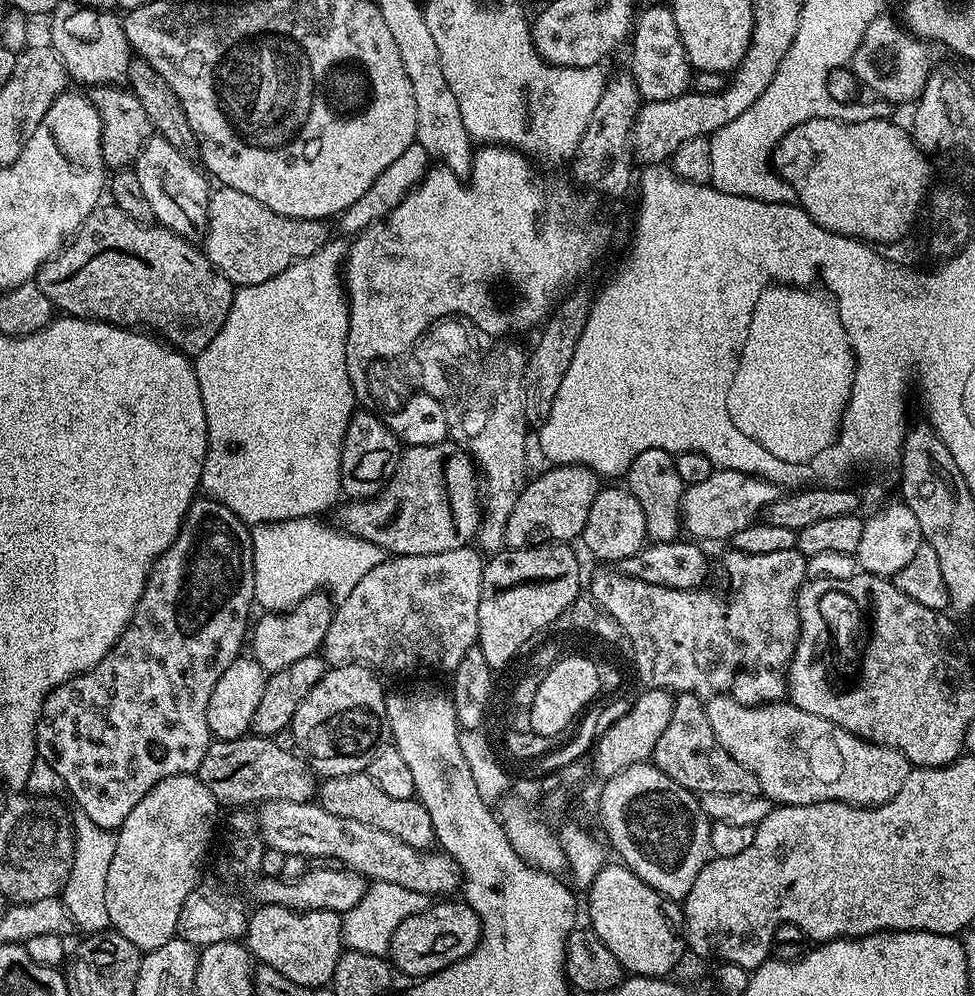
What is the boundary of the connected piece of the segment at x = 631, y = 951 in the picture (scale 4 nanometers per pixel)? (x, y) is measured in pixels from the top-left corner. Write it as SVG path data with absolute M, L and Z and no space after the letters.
M619 862L605 863L604 867L598 871L593 884L586 891L588 897L588 920L593 932L602 938L602 942L618 958L618 962L624 968L625 973L634 976L658 976L661 978L672 974L676 968L676 963L686 956L686 940L682 935L682 924L672 912L667 912L666 901L663 896L658 895L642 878L638 878L634 873L625 868Z

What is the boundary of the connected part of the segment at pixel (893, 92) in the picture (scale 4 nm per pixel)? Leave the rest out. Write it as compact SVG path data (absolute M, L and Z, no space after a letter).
M876 17L867 27L858 50L852 56L850 67L863 87L869 87L890 102L912 104L919 101L932 72L932 66L928 64L927 45L899 23L893 24L885 18Z

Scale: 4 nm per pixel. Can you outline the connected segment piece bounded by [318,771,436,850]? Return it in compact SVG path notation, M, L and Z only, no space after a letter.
M367 771L327 777L319 785L318 803L321 808L330 810L330 814L338 814L338 818L358 818L358 822L378 826L378 830L386 830L386 834L394 834L394 838L402 838L406 846L428 850L436 844L434 822L430 822L430 814L426 806L415 798L411 800L390 798L390 794L385 794L371 780Z

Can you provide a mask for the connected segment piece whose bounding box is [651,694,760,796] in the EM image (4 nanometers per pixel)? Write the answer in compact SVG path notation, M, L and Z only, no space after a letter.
M680 694L675 697L674 714L670 718L670 726L662 730L662 738L652 751L651 763L656 765L662 774L666 774L678 786L697 794L746 794L755 796L760 792L758 780L746 766L742 766L714 738L714 730L710 730L708 715L704 709L705 701L691 694Z

